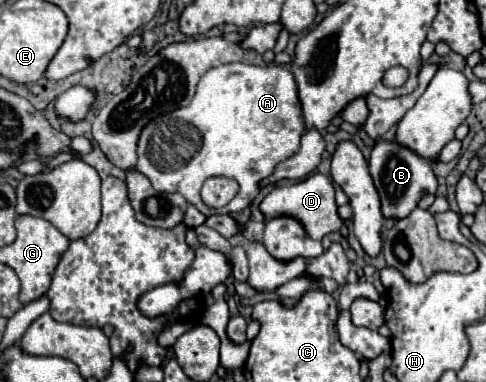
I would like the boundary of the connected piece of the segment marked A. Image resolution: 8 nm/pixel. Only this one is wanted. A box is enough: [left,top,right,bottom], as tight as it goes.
[137,63,307,215]

